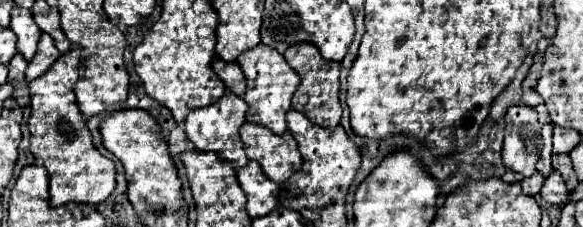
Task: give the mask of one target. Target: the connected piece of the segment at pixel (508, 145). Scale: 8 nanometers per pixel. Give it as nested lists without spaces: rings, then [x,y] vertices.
[[[512,105],[506,111],[506,133],[502,161],[508,169],[530,177],[536,171],[538,153],[542,147],[542,125],[538,123],[534,107]]]

